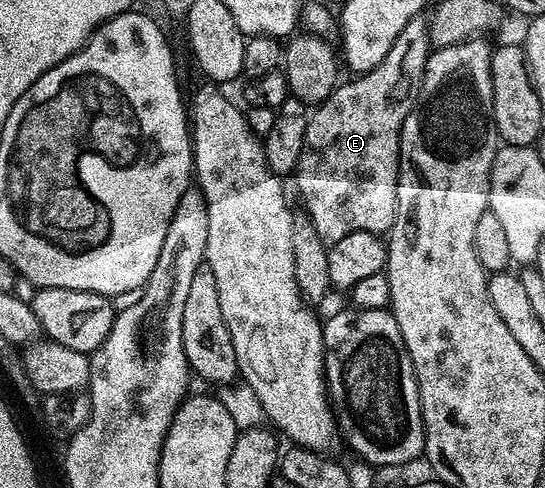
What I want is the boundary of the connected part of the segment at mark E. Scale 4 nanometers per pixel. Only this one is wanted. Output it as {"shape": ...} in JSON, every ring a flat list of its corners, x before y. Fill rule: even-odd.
{"shape":[[418,16,410,20,407,28,395,36,391,52,367,73,354,77,354,82,342,81,310,113,307,136,303,136,303,152,295,171,297,190,301,193,304,213,308,214,315,232,332,244,351,236,351,232,371,232,384,235,393,227,397,211,397,185,399,184,399,164,401,163,401,129,407,112,411,112,421,89,421,77,427,68,431,53,429,22]]}

